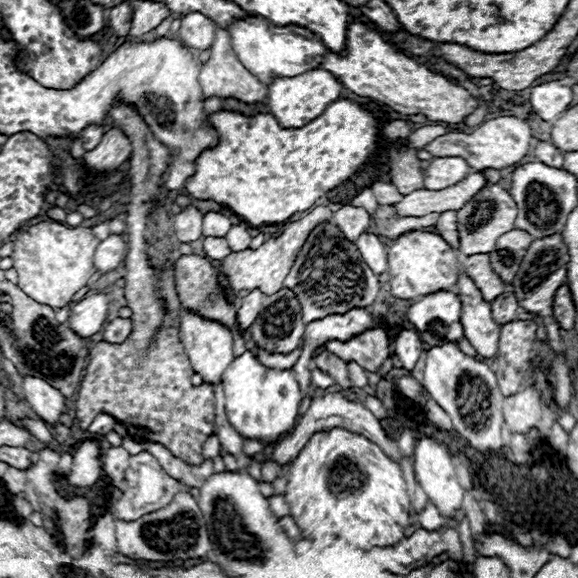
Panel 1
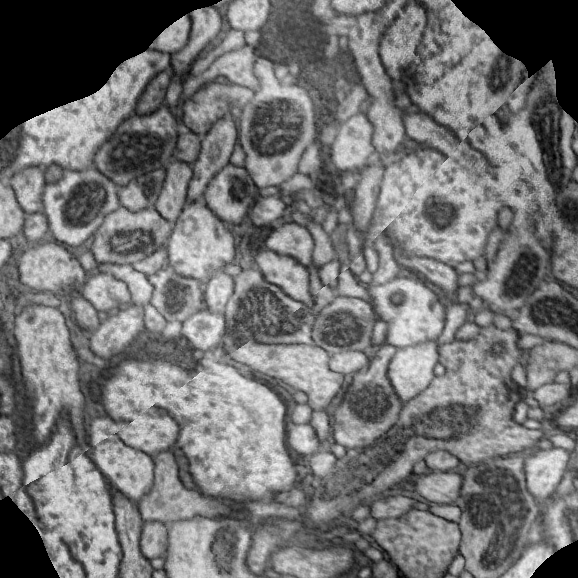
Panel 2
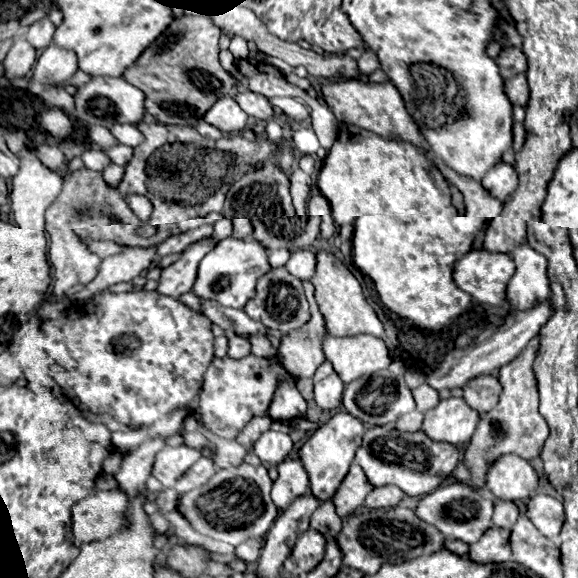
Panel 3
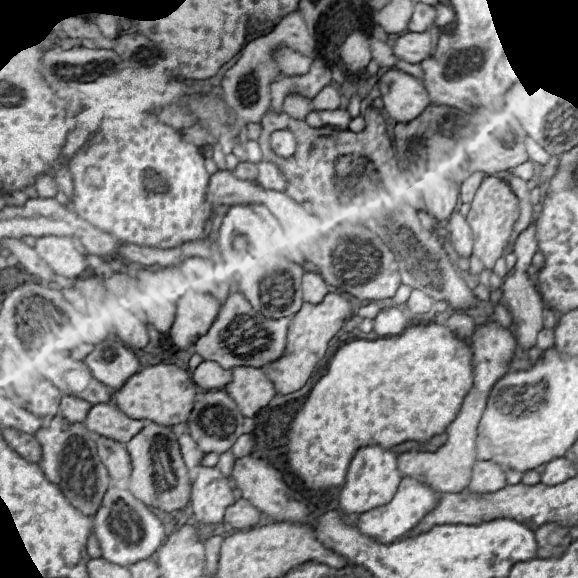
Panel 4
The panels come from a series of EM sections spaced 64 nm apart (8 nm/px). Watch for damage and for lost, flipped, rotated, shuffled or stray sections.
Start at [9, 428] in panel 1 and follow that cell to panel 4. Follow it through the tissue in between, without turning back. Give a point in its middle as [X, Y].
[413, 47]

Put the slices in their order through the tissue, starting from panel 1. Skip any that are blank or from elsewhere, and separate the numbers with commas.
1, 2, 4, 3

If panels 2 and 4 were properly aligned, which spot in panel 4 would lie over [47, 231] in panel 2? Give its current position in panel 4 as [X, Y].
[147, 555]

